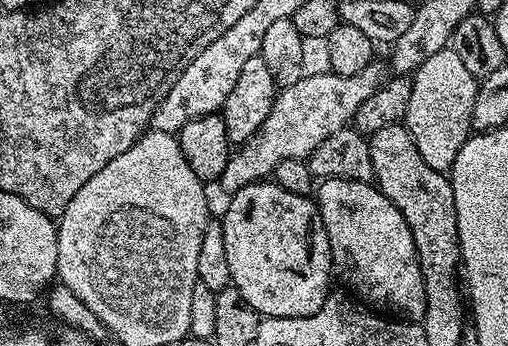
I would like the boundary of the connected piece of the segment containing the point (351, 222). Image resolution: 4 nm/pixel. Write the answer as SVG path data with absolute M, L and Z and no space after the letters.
M348 179L321 180L316 187L316 202L324 221L324 229L328 233L337 278L339 275L346 279L347 285L351 287L349 290L367 308L402 321L421 323L426 308L424 281L420 273L416 245L412 241L412 229L408 229L408 221L404 221L400 209L396 209L396 205L392 205L392 201L388 201L388 197L384 197L384 193L373 182L361 183Z

